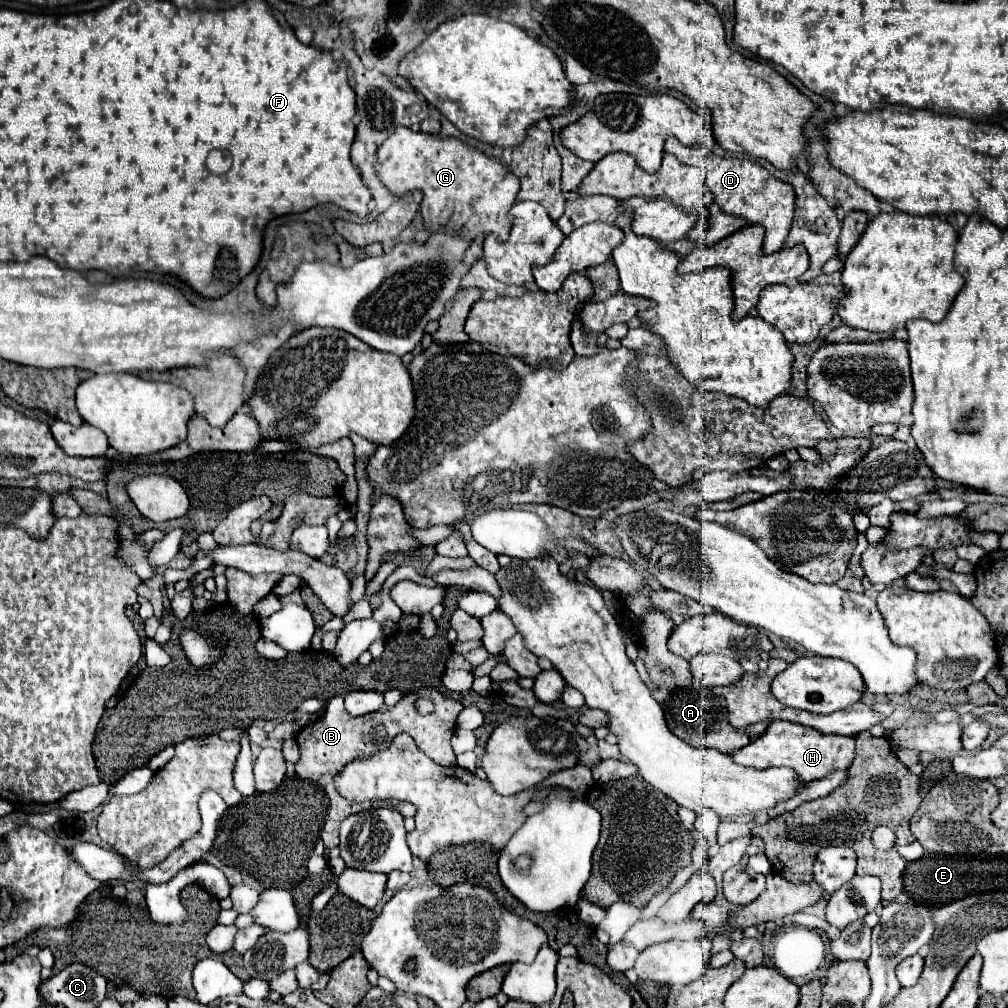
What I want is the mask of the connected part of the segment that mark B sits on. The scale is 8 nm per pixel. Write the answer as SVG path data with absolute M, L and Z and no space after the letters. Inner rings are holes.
M421 689L417 693L409 693L405 695L395 707L383 707L381 711L363 715L363 717L353 717L347 715L345 707L343 707L343 695L335 695L333 699L329 699L325 713L311 723L309 727L303 727L297 735L297 743L301 749L301 759L295 765L295 773L299 779L309 779L313 783L317 783L319 787L323 787L325 795L329 797L329 807L327 807L327 815L325 815L325 823L323 823L323 831L321 831L321 841L327 849L337 847L339 845L339 825L345 817L349 817L351 813L359 813L363 809L367 809L367 805L359 805L359 803L351 803L347 799L343 799L343 795L339 795L339 791L335 791L335 783L333 777L351 761L355 761L357 757L367 757L367 755L377 755L379 751L385 751L389 747L389 743L393 741L393 737L401 731L433 731L433 743L439 743L439 765L449 767L455 765L455 753L449 745L449 739L455 731L455 723L459 713L463 711L463 705L455 699L443 697L441 693L437 693L435 689ZM417 697L429 697L435 705L435 711L429 715L421 715L415 707Z

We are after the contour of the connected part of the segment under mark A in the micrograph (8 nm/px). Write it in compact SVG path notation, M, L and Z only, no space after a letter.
M681 687L675 689L665 701L663 701L663 711L669 729L683 741L687 741L693 747L713 747L723 753L731 753L735 749L741 749L749 745L755 737L763 735L767 729L767 723L751 725L747 729L737 729L729 723L727 713L727 703L723 697L717 697L709 693L707 689L697 689L697 687Z

